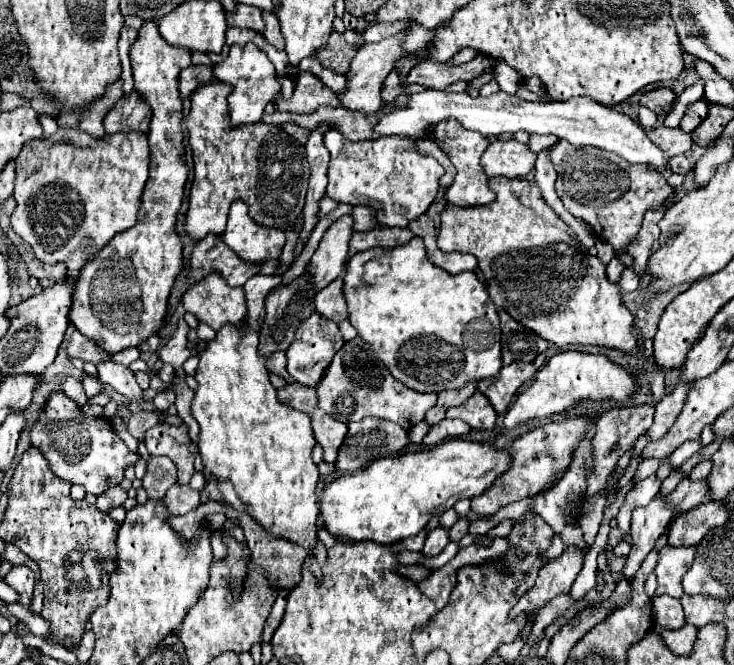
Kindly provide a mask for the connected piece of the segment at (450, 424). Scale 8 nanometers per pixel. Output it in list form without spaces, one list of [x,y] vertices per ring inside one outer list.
[[[444,418],[444,420],[440,420],[438,424],[434,424],[430,428],[430,432],[424,438],[424,444],[426,446],[436,446],[436,444],[448,440],[448,438],[466,436],[468,432],[470,432],[470,426],[464,424],[462,420],[448,420],[448,418]]]

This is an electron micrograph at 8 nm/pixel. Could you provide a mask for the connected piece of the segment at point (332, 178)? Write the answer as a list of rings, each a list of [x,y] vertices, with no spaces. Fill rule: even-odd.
[[[330,128],[324,134],[324,146],[330,152],[326,194],[336,202],[376,208],[376,218],[382,226],[408,226],[410,220],[416,220],[428,210],[438,192],[438,178],[444,174],[438,160],[418,152],[414,144],[416,140],[402,136],[350,142],[340,130]]]

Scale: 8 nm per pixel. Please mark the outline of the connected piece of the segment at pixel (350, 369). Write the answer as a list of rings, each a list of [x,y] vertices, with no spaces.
[[[358,336],[354,340],[348,340],[336,352],[322,380],[316,384],[316,392],[318,392],[318,406],[340,422],[378,416],[398,422],[408,430],[414,424],[418,424],[424,418],[424,414],[436,404],[436,394],[414,392],[408,386],[400,384],[394,376],[390,376],[388,368],[376,358],[376,352],[368,344],[364,344]]]

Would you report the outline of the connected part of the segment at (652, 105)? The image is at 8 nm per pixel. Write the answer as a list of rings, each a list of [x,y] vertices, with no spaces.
[[[656,88],[656,90],[650,90],[642,96],[640,104],[646,106],[648,110],[656,112],[656,114],[662,114],[662,112],[668,112],[670,110],[670,104],[674,102],[676,94],[670,90],[670,88]]]

